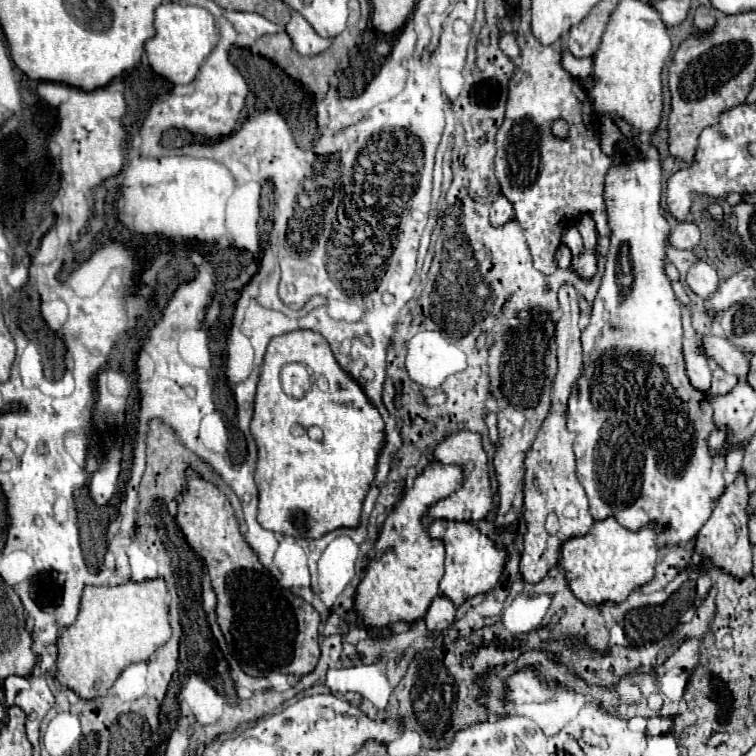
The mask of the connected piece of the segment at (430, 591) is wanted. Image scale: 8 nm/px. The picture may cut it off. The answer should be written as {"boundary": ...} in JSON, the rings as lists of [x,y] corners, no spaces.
{"boundary":[[[430,463],[414,481],[414,487],[406,491],[406,495],[400,499],[396,509],[388,515],[384,521],[384,527],[380,531],[380,537],[372,551],[376,551],[376,557],[370,559],[364,579],[360,581],[360,587],[356,589],[354,599],[354,611],[362,619],[362,623],[370,631],[380,631],[394,623],[416,623],[424,619],[430,603],[440,595],[438,583],[444,575],[444,545],[438,539],[430,539],[426,535],[426,529],[422,527],[422,515],[428,511],[428,507],[444,497],[448,497],[452,491],[460,487],[462,481],[462,469],[458,465],[442,465],[442,463]]]}

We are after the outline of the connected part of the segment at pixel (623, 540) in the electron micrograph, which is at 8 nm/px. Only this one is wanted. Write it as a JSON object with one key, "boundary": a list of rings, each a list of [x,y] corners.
{"boundary":[[[608,517],[604,521],[596,521],[586,535],[564,541],[558,565],[564,569],[566,583],[574,597],[584,605],[594,607],[606,601],[622,603],[632,589],[652,579],[660,551],[654,539],[654,525],[646,525],[640,531],[628,531],[616,519]]]}

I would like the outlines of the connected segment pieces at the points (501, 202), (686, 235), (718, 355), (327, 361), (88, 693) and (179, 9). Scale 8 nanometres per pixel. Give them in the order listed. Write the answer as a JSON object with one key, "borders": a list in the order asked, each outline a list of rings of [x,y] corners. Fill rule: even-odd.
{"borders":[[[[498,195],[496,201],[492,203],[492,209],[490,209],[490,223],[492,223],[492,227],[502,227],[504,223],[512,221],[512,217],[514,217],[512,205],[508,203],[506,197]]],[[[678,223],[670,235],[668,235],[668,245],[676,249],[694,249],[700,241],[700,231],[694,223]]],[[[704,335],[702,339],[704,339],[704,355],[714,359],[718,367],[722,367],[724,371],[738,377],[746,377],[748,365],[750,365],[750,357],[746,353],[740,353],[738,349],[734,349],[730,341],[722,337]]],[[[310,329],[292,331],[280,337],[274,337],[266,349],[264,363],[260,369],[260,381],[254,399],[254,419],[250,431],[256,439],[258,447],[258,461],[256,467],[256,485],[260,493],[258,503],[258,519],[264,529],[274,533],[300,537],[302,533],[306,539],[318,539],[338,527],[356,527],[360,521],[362,501],[370,489],[370,483],[376,473],[376,459],[380,447],[384,443],[384,421],[378,409],[366,399],[358,383],[346,375],[340,365],[336,363],[328,341]],[[288,363],[302,363],[312,369],[312,375],[326,381],[326,387],[312,387],[302,399],[288,397],[280,385],[280,369]],[[320,427],[322,439],[310,441],[308,429]]],[[[148,579],[148,581],[128,581],[122,585],[88,585],[84,587],[80,599],[80,613],[72,627],[64,629],[58,637],[58,671],[56,679],[60,685],[70,687],[84,699],[102,697],[108,693],[118,673],[136,661],[148,661],[148,657],[170,639],[170,621],[168,621],[168,605],[166,605],[166,583],[164,579]]],[[[164,1],[156,9],[154,25],[156,25],[156,37],[146,43],[146,55],[150,67],[158,75],[166,77],[170,83],[188,85],[196,77],[198,69],[206,63],[214,47],[218,45],[220,29],[216,17],[200,5],[180,5],[180,3]]]]}

